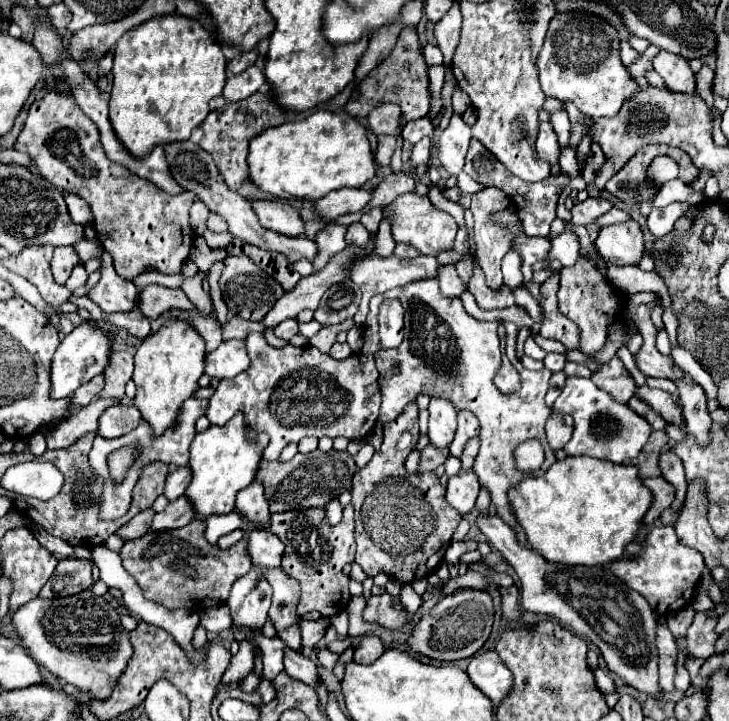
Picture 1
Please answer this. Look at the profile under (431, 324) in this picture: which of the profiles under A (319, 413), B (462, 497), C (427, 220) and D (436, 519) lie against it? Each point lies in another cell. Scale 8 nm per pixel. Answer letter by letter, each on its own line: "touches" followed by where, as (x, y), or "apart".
A: touches (378, 387)
B: touches (478, 480)
C: apart
D: touches (400, 413)

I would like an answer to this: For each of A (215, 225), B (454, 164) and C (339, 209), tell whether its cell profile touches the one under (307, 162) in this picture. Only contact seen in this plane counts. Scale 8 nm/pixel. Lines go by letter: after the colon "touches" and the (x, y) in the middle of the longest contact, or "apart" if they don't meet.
A: apart
B: apart
C: touches (339, 188)

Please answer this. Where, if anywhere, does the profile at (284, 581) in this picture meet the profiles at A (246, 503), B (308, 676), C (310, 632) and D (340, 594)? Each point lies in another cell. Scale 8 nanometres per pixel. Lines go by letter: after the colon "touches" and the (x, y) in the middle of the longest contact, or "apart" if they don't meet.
A: apart
B: touches (294, 649)
C: touches (299, 630)
D: touches (299, 587)

